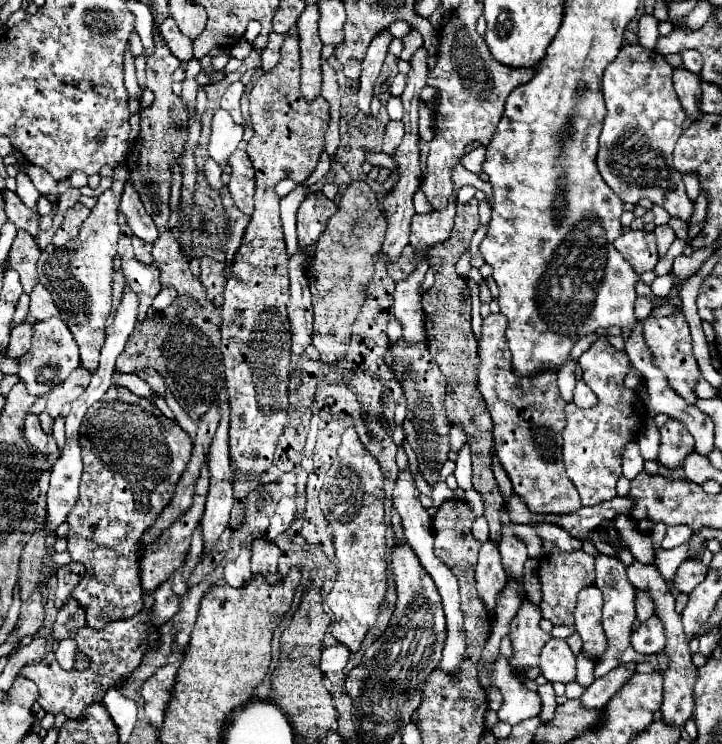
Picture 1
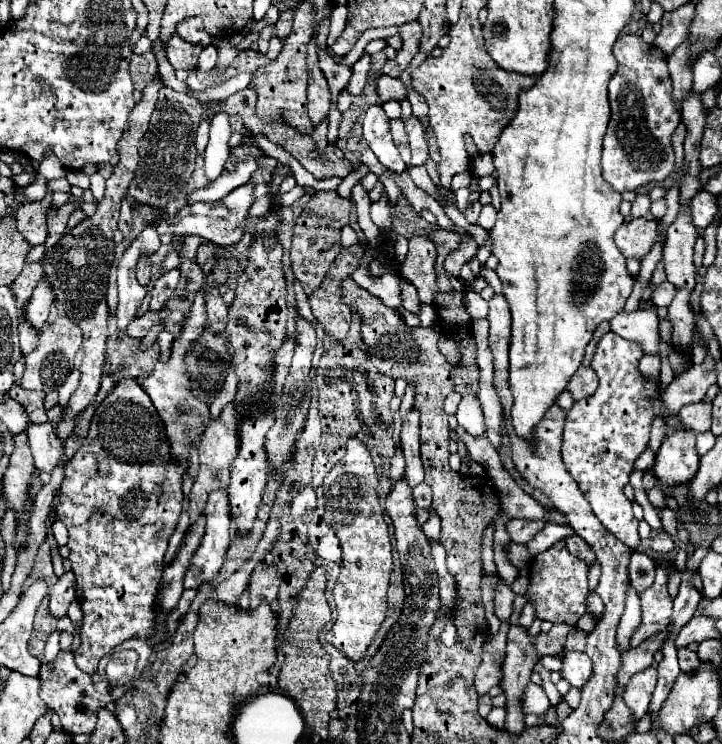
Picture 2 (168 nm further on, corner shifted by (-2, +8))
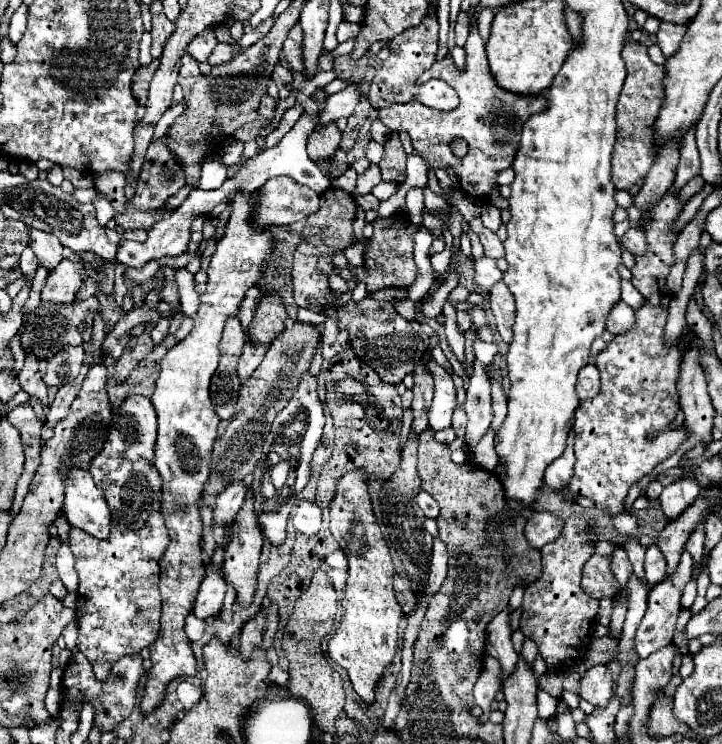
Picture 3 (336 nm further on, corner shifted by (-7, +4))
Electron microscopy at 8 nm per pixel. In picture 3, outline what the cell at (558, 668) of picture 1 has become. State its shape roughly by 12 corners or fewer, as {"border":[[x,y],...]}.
{"border":[[595,665],[581,677],[579,695],[595,707],[611,697],[611,675]]}

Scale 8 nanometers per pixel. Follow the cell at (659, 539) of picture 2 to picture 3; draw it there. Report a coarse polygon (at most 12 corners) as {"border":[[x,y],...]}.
{"border":[[657,545],[645,557],[647,589],[665,577],[667,561]]}

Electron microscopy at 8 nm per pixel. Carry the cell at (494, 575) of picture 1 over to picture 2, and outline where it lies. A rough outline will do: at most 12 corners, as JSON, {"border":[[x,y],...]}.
{"border":[[498,579],[494,611],[500,621],[510,619],[514,597]]}

